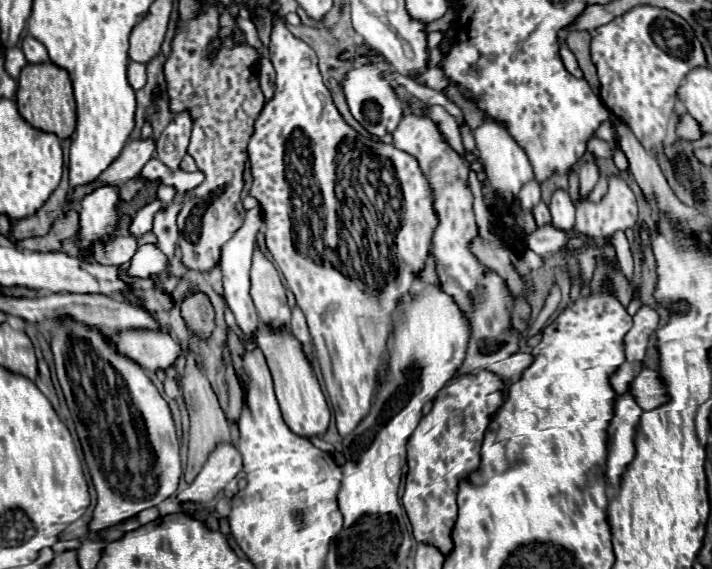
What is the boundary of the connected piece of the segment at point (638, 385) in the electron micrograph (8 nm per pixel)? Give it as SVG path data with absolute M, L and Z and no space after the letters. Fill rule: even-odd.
M646 367L630 383L630 393L642 411L650 411L652 407L658 407L660 403L666 401L664 387L660 387L660 375Z

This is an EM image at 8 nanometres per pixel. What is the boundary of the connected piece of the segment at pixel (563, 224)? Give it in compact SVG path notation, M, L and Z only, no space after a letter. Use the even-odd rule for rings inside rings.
M558 189L554 195L552 195L552 201L548 205L550 209L550 215L552 215L552 227L560 229L560 231L570 231L574 227L574 205L568 197L566 191Z

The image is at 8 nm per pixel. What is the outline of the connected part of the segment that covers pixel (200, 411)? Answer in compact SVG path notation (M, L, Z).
M192 353L186 355L186 373L184 373L184 399L190 411L190 449L188 449L188 467L184 473L186 483L192 483L196 475L200 473L202 465L206 463L206 457L212 453L216 443L230 441L230 423L224 413L224 409L218 403L218 397L206 379L202 367L196 363L196 357Z

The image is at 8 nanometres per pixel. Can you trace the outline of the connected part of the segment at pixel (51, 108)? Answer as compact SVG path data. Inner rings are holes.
M28 63L20 73L20 89L16 93L16 105L20 115L36 129L54 133L60 139L68 139L76 129L76 103L72 95L72 83L64 69L54 63ZM74 115L74 121L72 121Z

